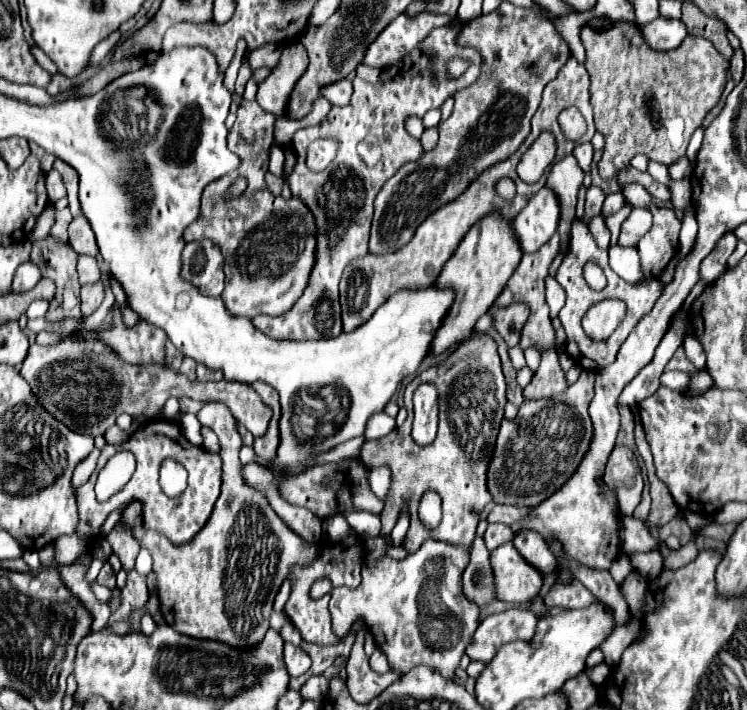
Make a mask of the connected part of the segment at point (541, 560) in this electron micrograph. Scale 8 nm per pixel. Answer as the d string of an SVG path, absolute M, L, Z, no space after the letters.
M524 531L522 535L516 535L514 547L524 557L526 563L530 563L536 571L540 571L542 577L546 577L554 571L556 557L552 555L552 551L544 543L544 539L540 539L540 535L534 535L534 531Z

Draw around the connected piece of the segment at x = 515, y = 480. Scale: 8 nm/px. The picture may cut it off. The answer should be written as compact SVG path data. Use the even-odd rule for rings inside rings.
M582 371L578 381L570 385L564 393L552 399L540 399L540 401L524 399L524 403L518 409L516 421L502 419L500 431L494 443L494 451L488 463L488 471L486 471L488 491L496 505L516 505L516 507L540 505L544 499L556 493L572 477L572 473L578 469L584 453L590 447L592 421L588 415L588 405L592 397L594 397L594 371Z

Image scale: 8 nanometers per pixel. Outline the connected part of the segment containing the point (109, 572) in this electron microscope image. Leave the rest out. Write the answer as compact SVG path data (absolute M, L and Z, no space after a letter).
M106 563L106 565L102 567L102 571L100 571L100 575L98 575L98 583L102 583L102 585L109 589L116 587L116 574L112 567L110 567L110 563Z

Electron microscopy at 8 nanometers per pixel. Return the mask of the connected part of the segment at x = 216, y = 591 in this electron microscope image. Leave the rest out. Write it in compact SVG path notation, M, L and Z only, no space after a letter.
M218 401L206 403L196 417L202 427L218 435L224 459L224 487L206 527L194 537L194 543L186 545L174 545L162 533L144 529L142 525L134 527L134 537L152 553L152 571L158 575L158 599L166 623L182 635L220 641L248 651L268 631L272 603L286 579L286 569L294 563L316 559L318 545L290 531L272 511L266 497L244 483L238 459L242 439L230 409Z

